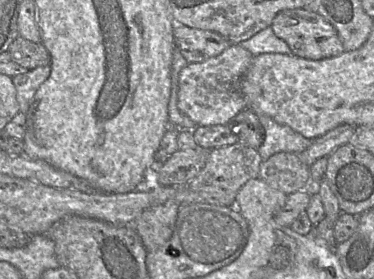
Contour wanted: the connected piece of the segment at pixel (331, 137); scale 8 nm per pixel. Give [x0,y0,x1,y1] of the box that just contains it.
[298,124,356,167]

